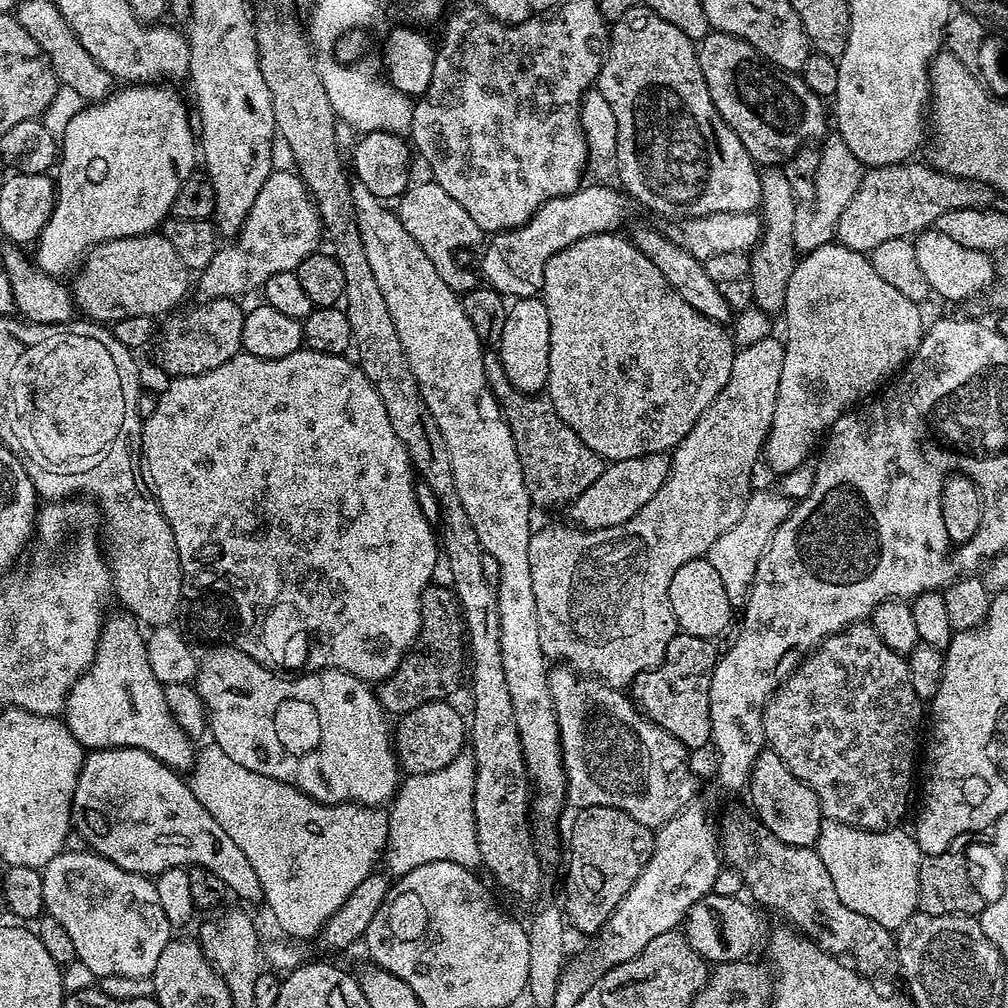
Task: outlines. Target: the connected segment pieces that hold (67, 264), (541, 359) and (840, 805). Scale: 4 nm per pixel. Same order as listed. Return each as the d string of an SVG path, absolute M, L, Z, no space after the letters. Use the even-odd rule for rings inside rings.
M164 84L120 86L104 99L89 103L81 108L78 114L74 114L74 118L70 118L70 126L66 126L62 143L58 148L58 165L60 164L60 169L54 172L54 183L56 185L54 210L50 214L50 218L46 222L39 240L35 241L34 244L34 249L36 248L34 263L41 272L45 272L48 276L55 278L64 278L67 272L72 274L79 269L88 251L96 247L97 244L113 240L114 238L147 236L155 233L163 225L164 221L168 219L174 206L174 198L178 195L178 190L182 190L182 182L186 182L186 178L197 171L198 136L194 131L193 121L192 124L188 121L188 112L190 116L189 107L187 110L183 100L174 91L168 90L166 87L168 86Z
M525 296L509 307L506 326L502 326L498 355L506 378L510 378L519 392L540 394L547 389L550 374L550 318L546 314L543 299Z
M857 622L848 628L843 628L841 632L835 632L832 636L825 636L823 642L814 649L813 652L805 656L804 661L800 663L793 672L789 672L784 683L776 689L773 696L768 700L768 705L764 707L764 717L762 726L764 727L764 739L767 747L786 766L796 775L799 780L806 782L814 790L818 798L820 813L825 820L842 822L862 830L874 830L875 832L886 832L890 828L895 828L901 822L900 819L908 812L908 795L912 792L912 771L917 771L918 760L916 764L916 739L921 739L922 732L920 728L920 715L926 712L925 705L914 694L914 686L910 683L910 670L908 669L907 659L901 653L890 650L882 638L878 638L878 630L870 622Z

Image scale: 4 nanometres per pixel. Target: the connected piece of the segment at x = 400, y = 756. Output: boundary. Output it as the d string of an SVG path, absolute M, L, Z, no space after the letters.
M448 700L426 702L426 706L418 706L418 710L399 717L397 724L400 725L394 728L396 762L409 776L442 770L465 751L466 720L458 714L456 704Z

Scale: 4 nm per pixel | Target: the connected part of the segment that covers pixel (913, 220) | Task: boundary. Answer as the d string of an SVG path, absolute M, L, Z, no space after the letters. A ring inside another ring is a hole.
M916 163L868 168L854 198L850 198L838 218L835 239L850 250L871 254L874 246L882 246L890 238L912 238L933 227L946 210L993 207L994 193L990 186L977 180L961 180L927 163Z

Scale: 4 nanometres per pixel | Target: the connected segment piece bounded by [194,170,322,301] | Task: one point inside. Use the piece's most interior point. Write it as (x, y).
(283, 227)

